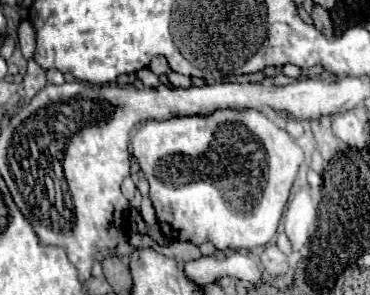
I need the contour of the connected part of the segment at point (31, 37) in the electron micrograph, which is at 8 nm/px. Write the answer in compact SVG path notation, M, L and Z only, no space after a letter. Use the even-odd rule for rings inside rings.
M24 20L18 28L18 38L20 38L20 50L22 56L28 60L34 56L34 48L36 48L36 32L32 28L32 24L28 20Z

